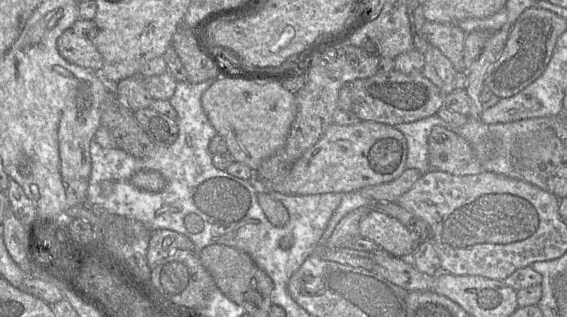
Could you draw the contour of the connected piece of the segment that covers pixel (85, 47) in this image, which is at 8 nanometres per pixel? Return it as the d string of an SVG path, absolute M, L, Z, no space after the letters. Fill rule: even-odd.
M78 18L57 39L57 49L68 62L99 72L103 66L101 54L88 37L88 32L97 29L93 19Z

